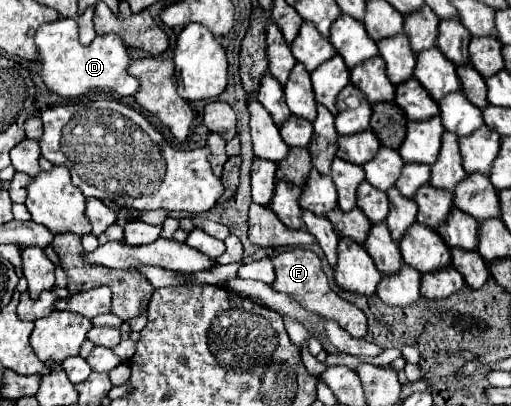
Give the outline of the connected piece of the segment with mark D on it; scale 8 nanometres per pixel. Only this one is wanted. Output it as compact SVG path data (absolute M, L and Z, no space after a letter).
M59 18L37 30L35 44L39 62L43 64L41 78L45 86L59 96L77 98L95 88L115 92L119 96L133 96L139 90L139 80L127 72L131 58L119 36L97 36L89 46L83 46L77 38L77 22L73 18Z

